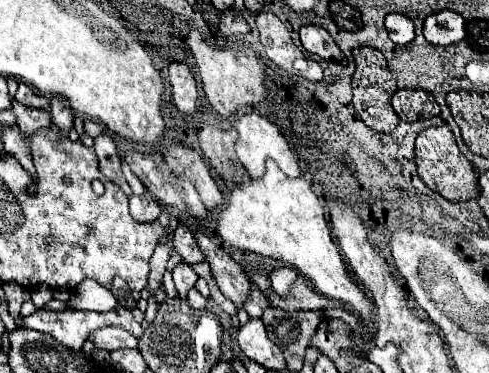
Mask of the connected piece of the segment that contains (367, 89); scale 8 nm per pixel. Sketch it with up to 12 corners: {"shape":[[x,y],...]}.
{"shape":[[353,51],[355,111],[367,127],[391,133],[397,91],[381,51]]}

